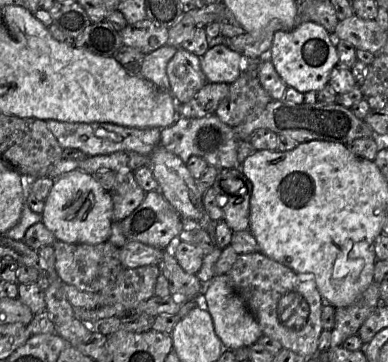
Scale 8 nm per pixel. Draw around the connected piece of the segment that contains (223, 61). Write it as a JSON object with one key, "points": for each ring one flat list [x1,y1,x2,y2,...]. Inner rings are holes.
{"points":[[216,45,200,57,201,69,208,83,226,83,236,81,243,73,245,58,227,45]]}

